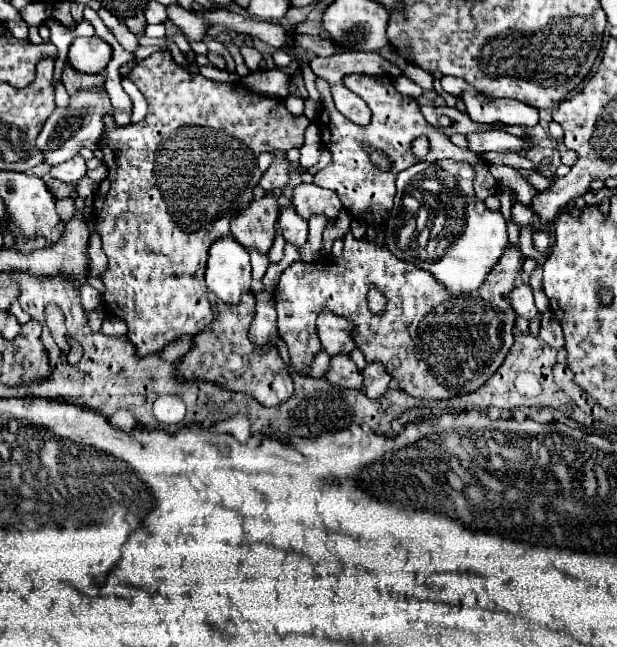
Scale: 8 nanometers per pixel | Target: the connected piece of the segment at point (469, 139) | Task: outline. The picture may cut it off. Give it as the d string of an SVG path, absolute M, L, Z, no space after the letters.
M476 131L466 135L466 145L474 153L514 153L524 149L524 141L520 141L514 135L508 135L504 131Z

